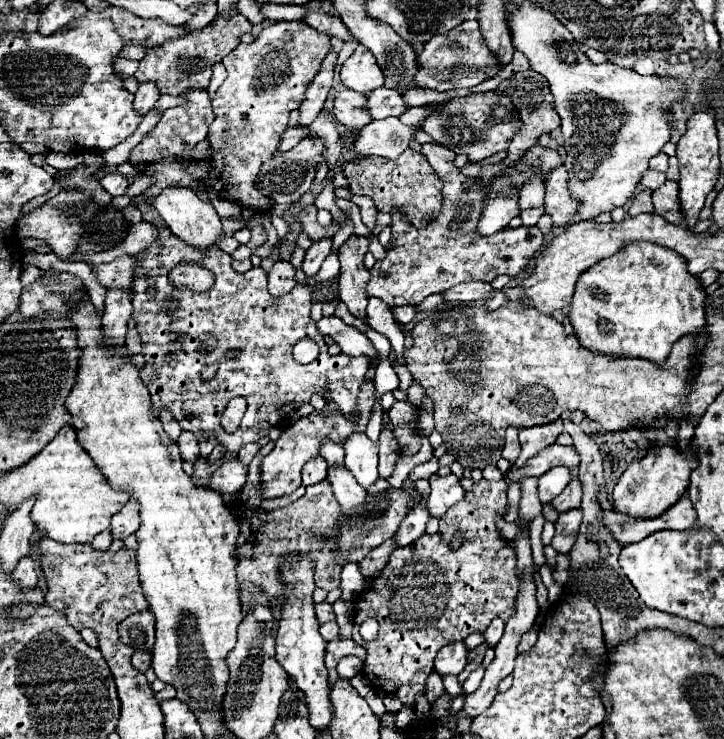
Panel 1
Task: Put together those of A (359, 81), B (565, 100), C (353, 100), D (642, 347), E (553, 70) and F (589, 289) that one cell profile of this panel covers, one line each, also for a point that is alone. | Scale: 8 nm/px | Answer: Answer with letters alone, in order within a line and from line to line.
A
B E
C
D F

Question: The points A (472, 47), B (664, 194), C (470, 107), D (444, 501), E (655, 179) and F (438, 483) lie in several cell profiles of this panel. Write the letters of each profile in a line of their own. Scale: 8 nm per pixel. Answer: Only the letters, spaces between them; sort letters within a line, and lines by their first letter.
A
B
C
D F
E

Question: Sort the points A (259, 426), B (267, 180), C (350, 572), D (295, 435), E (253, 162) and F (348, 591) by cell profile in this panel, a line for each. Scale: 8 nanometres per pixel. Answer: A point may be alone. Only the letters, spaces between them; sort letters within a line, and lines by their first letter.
A
B
C F
D
E

